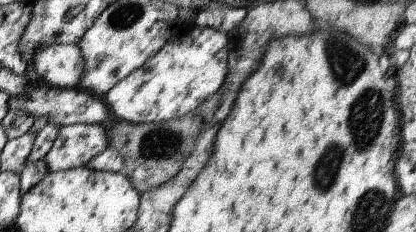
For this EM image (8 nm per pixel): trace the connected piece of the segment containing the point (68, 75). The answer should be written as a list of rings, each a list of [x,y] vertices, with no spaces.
[[[43,45],[37,47],[30,74],[50,87],[79,88],[84,59],[78,45]]]

